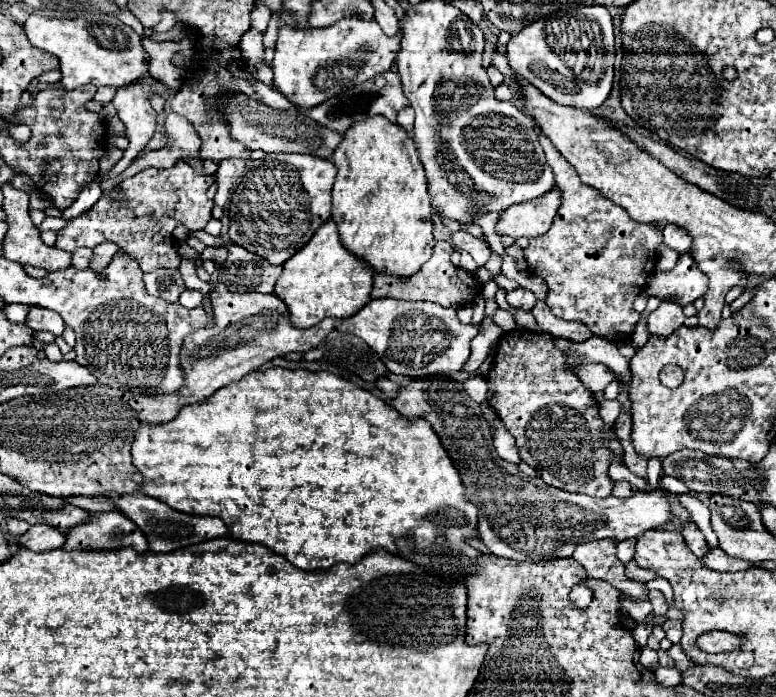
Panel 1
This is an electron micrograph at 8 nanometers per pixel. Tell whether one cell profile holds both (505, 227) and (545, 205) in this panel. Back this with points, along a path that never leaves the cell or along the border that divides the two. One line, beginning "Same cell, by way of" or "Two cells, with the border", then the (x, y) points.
Same cell, by way of (543, 207)

